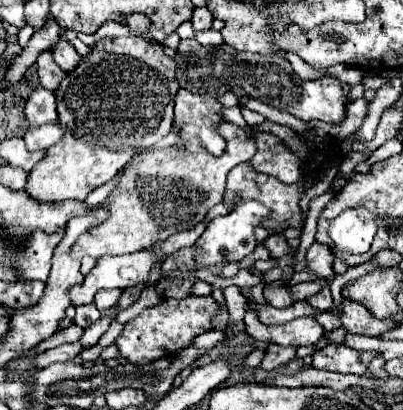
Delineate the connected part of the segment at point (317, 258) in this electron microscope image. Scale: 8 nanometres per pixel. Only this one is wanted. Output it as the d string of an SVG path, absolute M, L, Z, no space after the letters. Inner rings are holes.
M314 241L312 247L306 253L306 259L308 259L308 269L318 273L320 279L328 279L328 277L334 275L334 269L332 269L334 253L328 245L322 245L322 243Z

